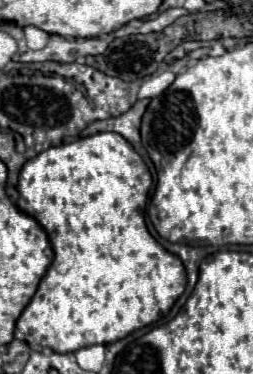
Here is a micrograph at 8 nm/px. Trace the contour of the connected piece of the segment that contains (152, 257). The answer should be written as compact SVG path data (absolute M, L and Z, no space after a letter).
M102 132L102 134L94 134L94 136L86 136L86 138L78 138L70 144L60 144L60 146L52 146L48 150L44 150L42 154L38 154L36 158L28 160L22 170L20 170L20 182L18 182L18 208L24 210L26 214L34 216L40 226L46 230L52 248L54 248L54 264L48 268L46 276L42 278L36 294L32 296L30 304L24 308L22 316L16 322L16 328L24 334L24 340L32 346L32 348L50 348L54 352L76 352L80 348L92 346L92 344L110 344L116 342L124 336L128 336L134 330L140 330L144 326L150 326L154 322L158 322L162 316L166 316L172 308L172 304L176 302L176 298L184 292L186 288L186 270L182 260L176 254L170 254L162 244L158 244L152 234L146 228L144 222L144 206L146 206L146 198L148 198L148 190L152 186L152 176L148 166L144 164L144 160L140 158L138 152L134 152L134 148L116 132Z

